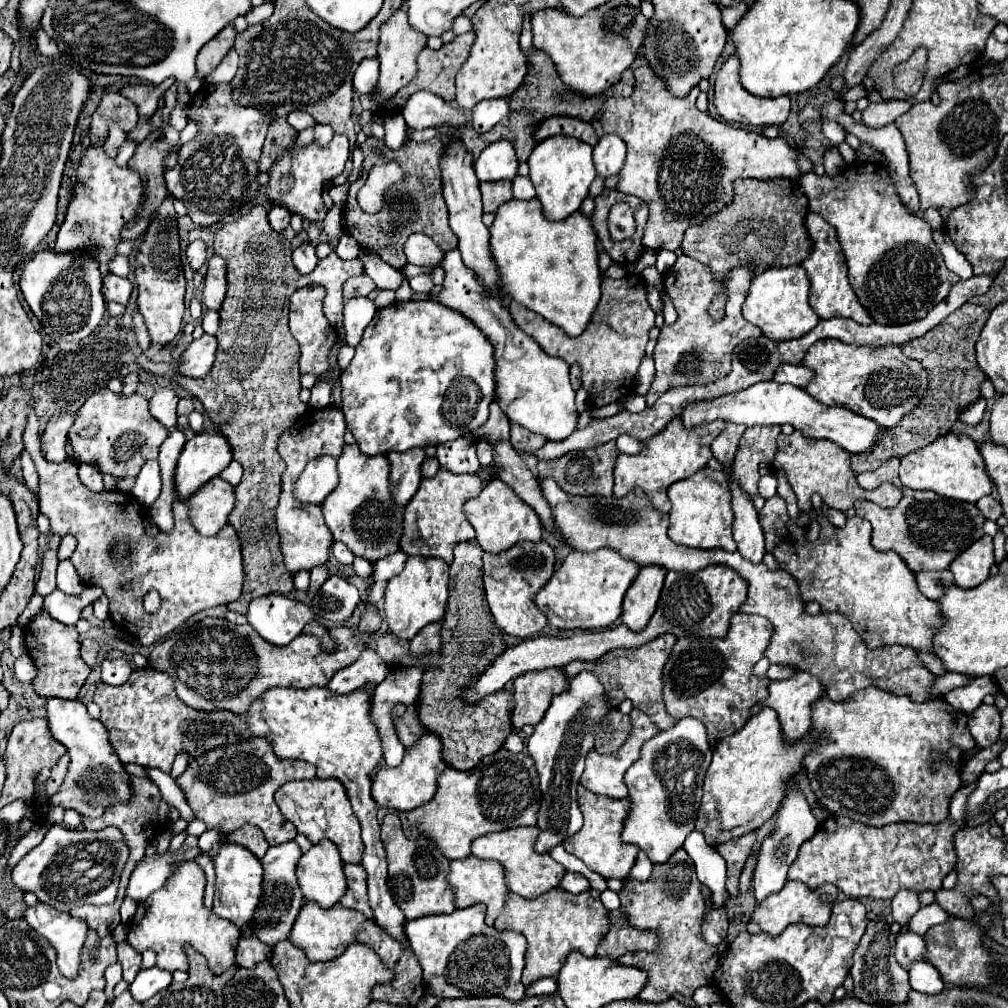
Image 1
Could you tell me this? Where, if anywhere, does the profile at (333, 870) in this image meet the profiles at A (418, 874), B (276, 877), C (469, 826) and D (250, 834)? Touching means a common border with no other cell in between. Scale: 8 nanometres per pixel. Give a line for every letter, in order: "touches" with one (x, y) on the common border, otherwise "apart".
A: apart
B: touches (296, 878)
C: apart
D: apart

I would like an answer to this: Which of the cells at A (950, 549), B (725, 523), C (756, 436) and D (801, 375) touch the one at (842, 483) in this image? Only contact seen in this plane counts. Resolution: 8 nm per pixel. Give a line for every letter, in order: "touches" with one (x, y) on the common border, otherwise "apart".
A: touches (876, 488)
B: apart
C: touches (777, 447)
D: apart

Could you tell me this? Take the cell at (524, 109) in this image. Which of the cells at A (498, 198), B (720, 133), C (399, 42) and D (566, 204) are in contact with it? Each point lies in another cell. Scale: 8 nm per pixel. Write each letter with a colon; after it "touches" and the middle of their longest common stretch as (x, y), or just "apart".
A: apart
B: touches (616, 95)
C: apart
D: touches (531, 151)

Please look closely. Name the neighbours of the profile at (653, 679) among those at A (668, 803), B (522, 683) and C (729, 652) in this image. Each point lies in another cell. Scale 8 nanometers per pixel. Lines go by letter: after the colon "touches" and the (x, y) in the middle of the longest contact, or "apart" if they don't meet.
A: touches (669, 728)
B: touches (565, 673)
C: touches (663, 683)

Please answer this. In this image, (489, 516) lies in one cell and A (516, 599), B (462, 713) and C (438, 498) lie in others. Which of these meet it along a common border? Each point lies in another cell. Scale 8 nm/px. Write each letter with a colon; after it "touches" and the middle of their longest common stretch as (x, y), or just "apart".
A: touches (512, 546)
B: touches (479, 544)
C: touches (465, 513)

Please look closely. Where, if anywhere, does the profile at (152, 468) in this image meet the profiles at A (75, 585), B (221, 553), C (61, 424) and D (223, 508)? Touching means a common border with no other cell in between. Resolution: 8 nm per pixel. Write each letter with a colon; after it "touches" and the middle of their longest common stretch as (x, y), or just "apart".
A: apart
B: touches (137, 501)
C: apart
D: apart

